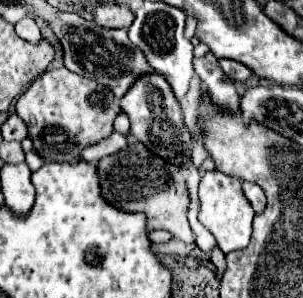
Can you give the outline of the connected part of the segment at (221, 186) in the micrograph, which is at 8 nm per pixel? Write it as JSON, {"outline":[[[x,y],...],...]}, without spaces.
{"outline":[[[220,170],[204,172],[200,186],[198,186],[198,198],[200,198],[198,220],[212,232],[212,236],[218,242],[218,248],[224,254],[228,254],[232,250],[246,248],[250,242],[250,234],[252,234],[254,210],[248,204],[246,196],[242,194],[242,180],[236,176],[228,176]]]}

